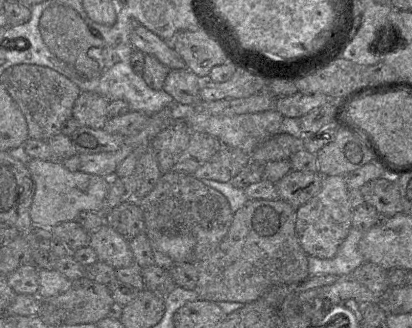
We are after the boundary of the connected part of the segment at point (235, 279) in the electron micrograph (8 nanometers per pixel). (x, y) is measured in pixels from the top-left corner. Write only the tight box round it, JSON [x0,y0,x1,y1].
[188,198,308,304]

